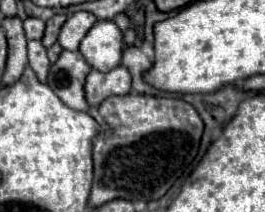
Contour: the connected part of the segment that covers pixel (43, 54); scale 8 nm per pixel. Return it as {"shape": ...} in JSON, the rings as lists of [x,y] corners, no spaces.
{"shape":[[[29,41],[27,49],[29,49],[29,65],[31,65],[31,69],[37,73],[39,81],[45,83],[47,73],[49,73],[49,59],[47,59],[47,51],[45,51],[43,43],[41,41]]]}

